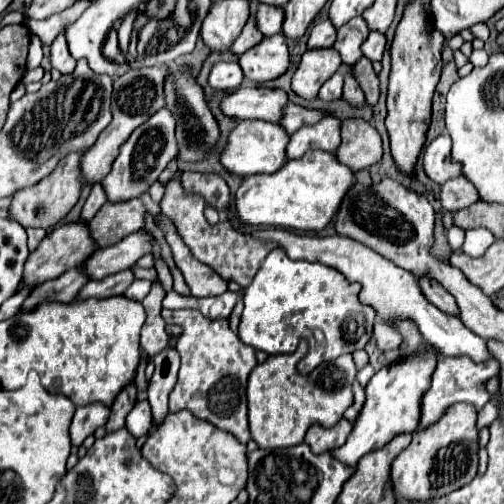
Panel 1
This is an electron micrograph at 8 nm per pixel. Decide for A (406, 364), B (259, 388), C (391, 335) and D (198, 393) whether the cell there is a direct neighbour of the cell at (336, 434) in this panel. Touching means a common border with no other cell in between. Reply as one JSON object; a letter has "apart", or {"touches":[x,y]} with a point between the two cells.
{"A":{"touches":[346,440]},"B":{"touches":[321,426]},"C":"apart","D":"apart"}

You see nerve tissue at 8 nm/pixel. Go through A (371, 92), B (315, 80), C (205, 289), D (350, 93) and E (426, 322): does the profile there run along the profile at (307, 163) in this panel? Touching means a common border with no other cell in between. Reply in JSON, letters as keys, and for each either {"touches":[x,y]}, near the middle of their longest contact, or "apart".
{"A":"apart","B":"apart","C":"apart","D":"apart","E":{"touches":[285,228]}}

